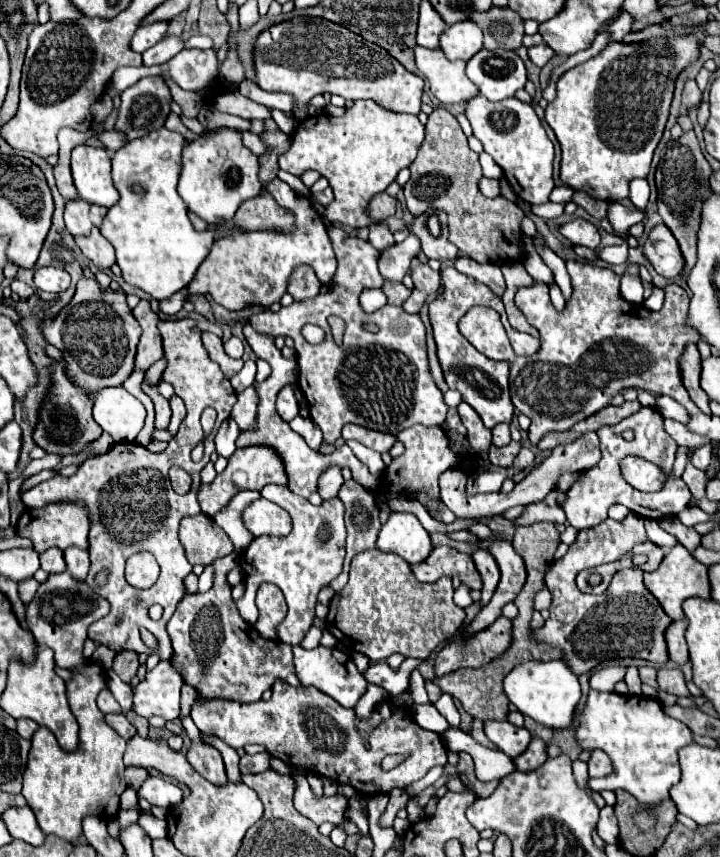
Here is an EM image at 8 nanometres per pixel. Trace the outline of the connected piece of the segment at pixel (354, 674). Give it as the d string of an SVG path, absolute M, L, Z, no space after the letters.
M293 645L293 655L295 655L295 669L301 685L313 685L321 689L323 693L327 693L347 709L353 709L357 701L363 697L363 693L367 691L369 685L367 679L357 671L353 659L337 647L319 645L315 649L303 649L301 645Z

